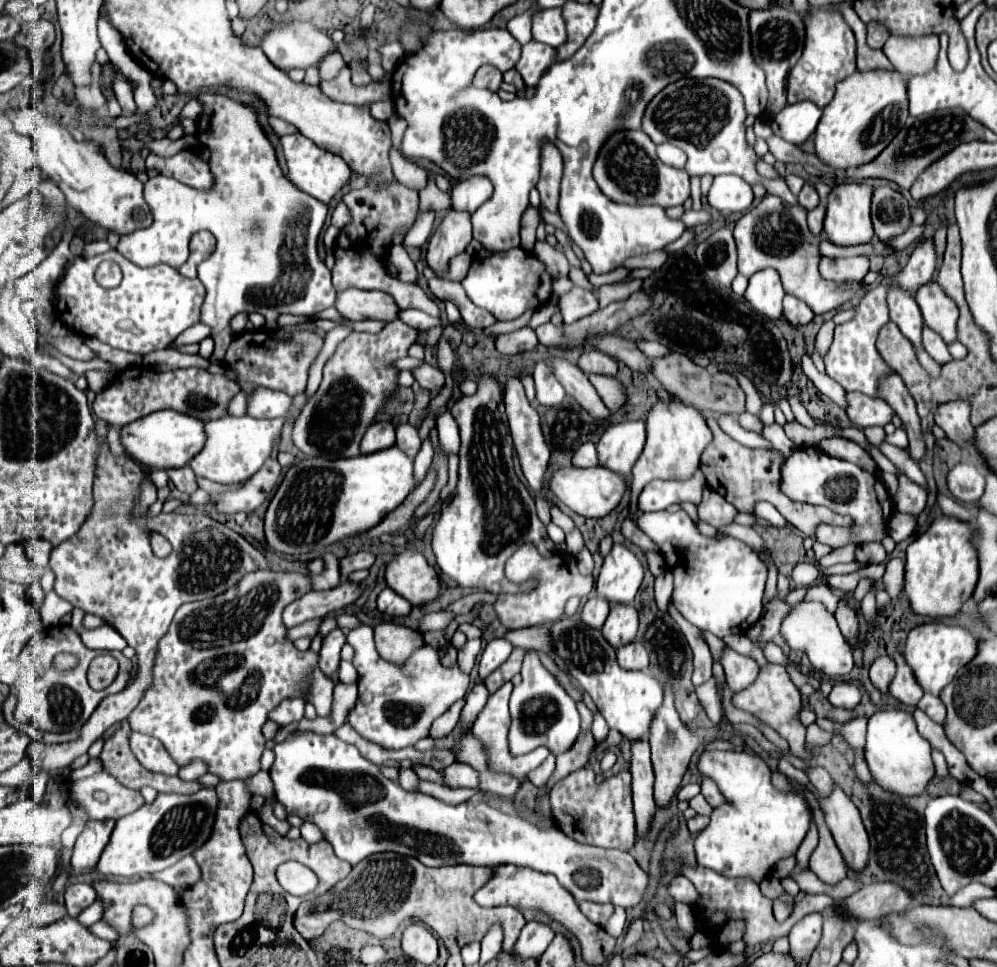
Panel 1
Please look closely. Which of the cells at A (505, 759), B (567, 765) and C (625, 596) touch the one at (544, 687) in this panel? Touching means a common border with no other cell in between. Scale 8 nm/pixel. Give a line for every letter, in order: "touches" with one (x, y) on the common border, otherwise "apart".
A: touches (530, 751)
B: touches (569, 748)
C: apart

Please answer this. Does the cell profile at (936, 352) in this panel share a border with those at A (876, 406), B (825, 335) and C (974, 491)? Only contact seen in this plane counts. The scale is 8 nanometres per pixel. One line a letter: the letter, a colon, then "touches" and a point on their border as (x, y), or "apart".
A: apart
B: apart
C: apart

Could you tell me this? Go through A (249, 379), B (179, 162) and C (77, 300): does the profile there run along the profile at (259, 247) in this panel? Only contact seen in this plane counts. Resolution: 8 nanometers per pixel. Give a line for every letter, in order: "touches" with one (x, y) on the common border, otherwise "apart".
A: touches (275, 338)
B: touches (187, 184)
C: touches (143, 266)

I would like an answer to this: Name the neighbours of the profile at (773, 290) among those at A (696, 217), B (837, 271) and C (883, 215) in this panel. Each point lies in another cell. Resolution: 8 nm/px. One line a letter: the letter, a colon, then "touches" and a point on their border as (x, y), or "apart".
A: apart
B: apart
C: apart

